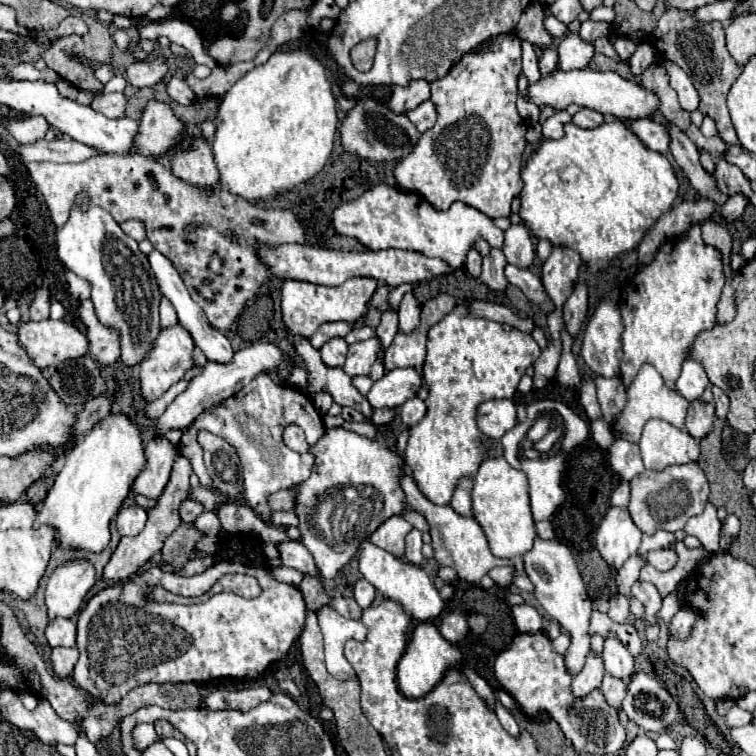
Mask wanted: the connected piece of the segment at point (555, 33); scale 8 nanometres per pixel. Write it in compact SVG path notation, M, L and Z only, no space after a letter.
M547 16L545 18L545 28L551 32L553 38L563 38L567 34L567 26L559 20L555 20L555 16Z

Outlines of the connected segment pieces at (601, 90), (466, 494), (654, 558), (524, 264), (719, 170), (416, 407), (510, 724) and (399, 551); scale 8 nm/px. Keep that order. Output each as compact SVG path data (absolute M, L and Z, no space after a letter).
M591 68L583 70L569 70L569 72L551 72L549 76L541 78L537 84L529 86L529 98L537 106L553 106L563 110L569 104L579 104L591 110L601 112L607 118L619 118L619 120L639 120L639 118L649 118L659 110L659 96L645 88L643 84L635 80L627 80L619 76L617 72L599 72Z
M461 478L451 498L451 508L463 516L471 516L471 488L473 488L473 480Z
M656 550L647 554L648 562L659 571L669 571L675 567L678 556L674 550Z
M511 224L505 230L503 254L509 264L519 268L529 268L535 258L535 242L525 224Z
M723 156L715 166L715 178L719 180L719 188L723 188L723 192L727 192L729 196L735 192L743 192L747 198L751 196L749 180L743 176L743 172L737 166L729 164Z
M411 398L399 408L399 418L407 426L419 424L425 418L425 414L427 414L427 406L425 406L425 402L421 398Z
M495 700L495 714L497 714L497 718L499 718L499 722L503 724L503 728L509 732L509 734L513 734L513 736L517 736L519 734L519 726L517 726L517 722L515 722L515 718L511 716L511 712L499 702L499 700Z
M391 516L389 520L385 520L373 534L371 534L371 542L377 544L379 548L391 552L393 556L401 558L403 556L403 548L405 548L405 536L413 526L403 518L403 516Z

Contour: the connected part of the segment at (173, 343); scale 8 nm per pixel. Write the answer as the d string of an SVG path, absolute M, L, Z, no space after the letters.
M177 322L175 326L169 326L169 328L161 328L151 350L147 352L147 356L141 362L141 392L143 392L145 400L151 402L151 400L161 398L161 394L171 384L179 382L183 378L183 374L189 368L193 368L193 350L195 350L195 342L181 322Z

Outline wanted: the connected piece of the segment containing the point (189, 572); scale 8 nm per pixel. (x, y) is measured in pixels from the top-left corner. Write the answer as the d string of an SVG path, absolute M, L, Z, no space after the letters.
M205 556L205 558L193 558L193 560L189 560L189 562L181 568L181 576L193 576L193 574L199 574L199 572L207 570L211 564L213 564L213 558L211 558L211 556Z

